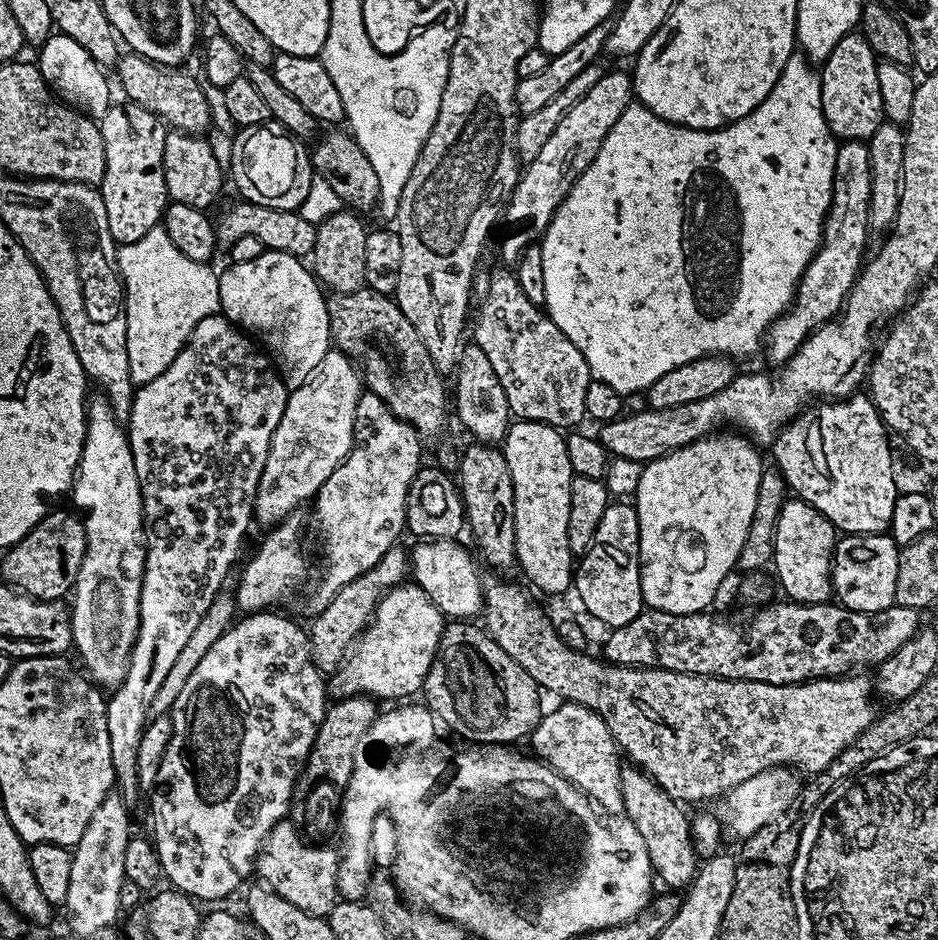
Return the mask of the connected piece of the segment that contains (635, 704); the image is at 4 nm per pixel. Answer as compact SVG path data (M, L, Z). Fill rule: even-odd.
M485 575L482 580L484 590L482 627L484 631L492 637L494 642L498 642L498 646L502 646L502 650L506 650L506 654L510 654L510 658L514 658L514 662L518 662L518 666L522 666L522 670L526 670L526 674L530 674L530 678L536 680L537 685L545 693L553 692L554 695L561 696L559 698L561 701L580 704L584 708L597 712L604 719L610 734L616 740L617 749L625 757L628 755L632 759L629 761L635 767L643 768L659 788L666 790L666 794L670 794L670 798L679 800L685 805L696 804L699 800L712 800L715 796L721 795L720 797L723 797L733 788L744 784L750 778L754 778L754 774L765 772L768 768L791 766L801 773L803 773L802 771L808 772L807 774L821 772L823 768L834 762L834 758L838 758L838 754L842 754L842 750L846 750L846 746L853 744L859 738L861 732L865 732L872 725L874 719L874 711L872 712L874 684L869 677L867 680L864 674L845 674L839 678L806 680L803 684L767 684L753 680L722 680L718 676L691 676L685 672L671 672L665 668L629 668L627 664L610 664L600 658L595 660L594 657L588 656L587 651L568 647L567 643L559 637L557 625L544 617L542 609L528 604L527 594L518 585L507 584L504 578L492 576Z

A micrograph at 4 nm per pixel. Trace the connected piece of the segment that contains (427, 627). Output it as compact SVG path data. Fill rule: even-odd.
M405 582L388 589L376 603L374 619L356 637L340 667L327 677L327 695L333 701L366 696L380 702L400 702L415 697L412 695L424 687L445 623L444 613L415 583Z

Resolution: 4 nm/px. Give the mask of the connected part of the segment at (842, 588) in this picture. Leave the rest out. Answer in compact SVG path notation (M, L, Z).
M848 534L843 538L837 539L836 550L832 553L832 591L835 599L844 607L855 612L881 612L892 607L896 603L896 583L898 582L898 562L900 561L901 545L897 544L888 534Z

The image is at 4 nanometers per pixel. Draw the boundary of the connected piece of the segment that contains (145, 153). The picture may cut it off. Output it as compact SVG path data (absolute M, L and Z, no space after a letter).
M109 106L98 120L106 154L104 177L100 180L98 191L102 202L106 202L106 222L110 222L110 234L116 239L117 245L121 246L138 242L164 219L164 210L170 203L164 177L164 143L169 129L164 121L150 110L139 106L116 107Z

